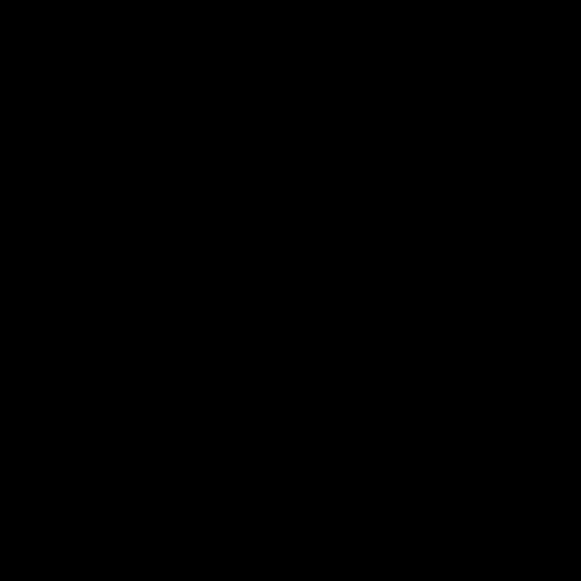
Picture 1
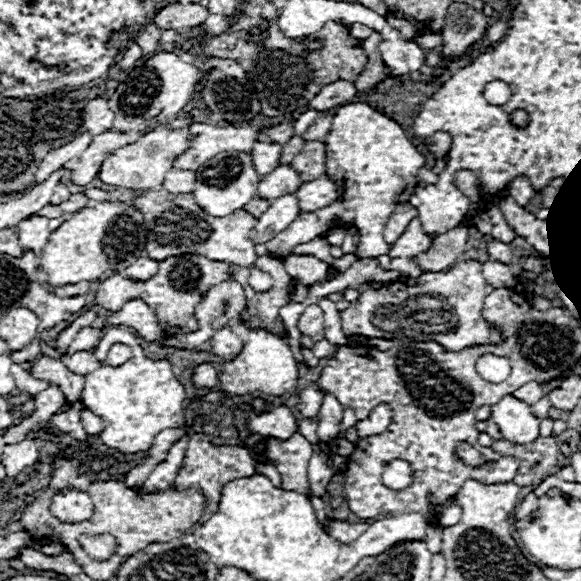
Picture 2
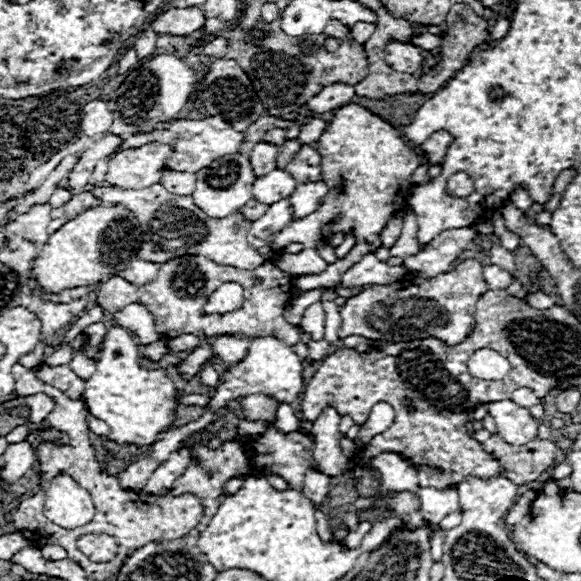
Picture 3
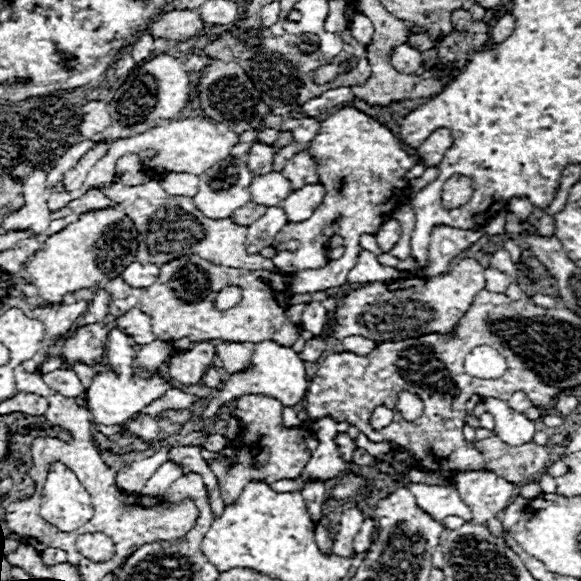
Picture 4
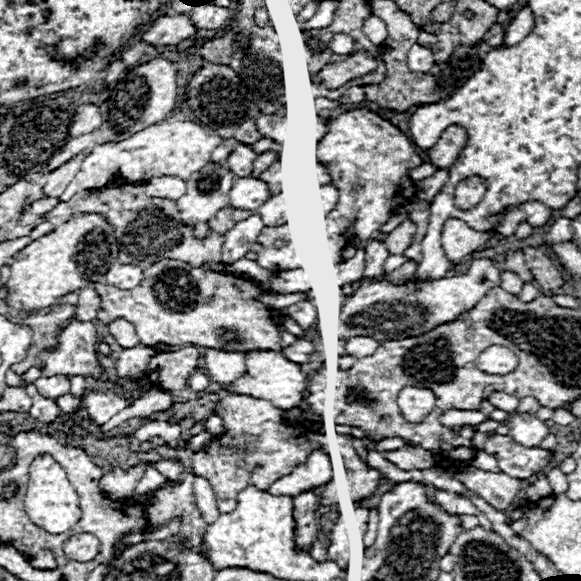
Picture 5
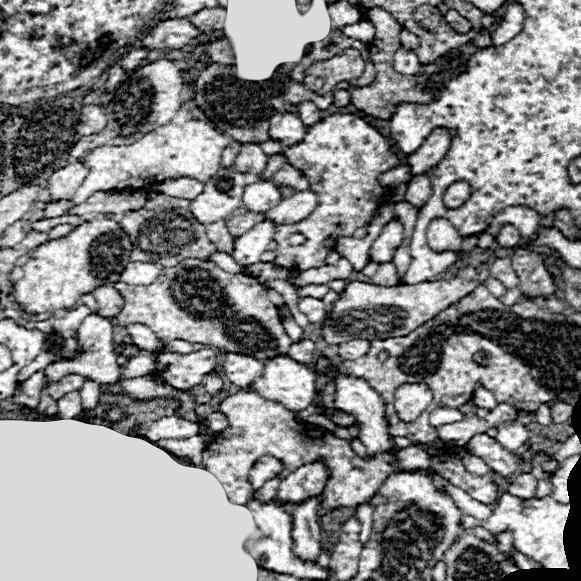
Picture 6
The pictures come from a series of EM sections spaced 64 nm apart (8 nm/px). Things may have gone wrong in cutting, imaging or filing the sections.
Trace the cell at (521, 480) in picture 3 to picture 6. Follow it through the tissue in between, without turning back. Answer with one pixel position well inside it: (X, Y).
(504, 463)

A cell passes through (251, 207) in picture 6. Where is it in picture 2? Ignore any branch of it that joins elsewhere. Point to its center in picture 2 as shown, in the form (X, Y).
(283, 181)

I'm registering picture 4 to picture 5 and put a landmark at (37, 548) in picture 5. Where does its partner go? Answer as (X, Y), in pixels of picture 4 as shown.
(48, 547)

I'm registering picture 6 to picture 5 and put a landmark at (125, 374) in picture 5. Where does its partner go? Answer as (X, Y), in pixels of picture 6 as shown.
(139, 373)

